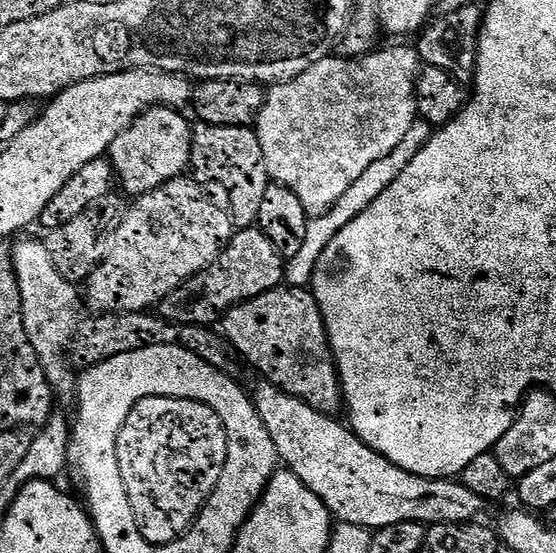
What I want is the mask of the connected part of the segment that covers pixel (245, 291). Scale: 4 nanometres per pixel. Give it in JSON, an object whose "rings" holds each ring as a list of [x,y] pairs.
{"rings":[[[256,226],[241,229],[233,237],[219,262],[228,262],[228,264],[226,266],[222,264],[222,268],[219,268],[220,272],[216,272],[216,265],[211,266],[199,278],[193,278],[187,287],[188,299],[180,306],[182,316],[180,318],[185,323],[211,327],[214,324],[212,322],[219,323],[224,315],[238,304],[279,289],[285,281],[286,260]]]}

